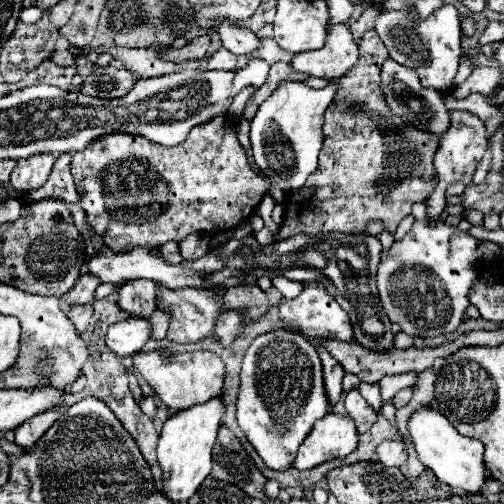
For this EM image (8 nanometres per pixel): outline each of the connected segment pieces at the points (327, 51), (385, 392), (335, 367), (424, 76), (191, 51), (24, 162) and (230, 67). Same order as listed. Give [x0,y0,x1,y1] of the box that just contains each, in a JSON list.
[[290,23,358,81],[378,373,412,401],[318,345,344,405],[374,5,462,93],[160,35,210,63],[10,153,54,191],[208,47,236,71]]

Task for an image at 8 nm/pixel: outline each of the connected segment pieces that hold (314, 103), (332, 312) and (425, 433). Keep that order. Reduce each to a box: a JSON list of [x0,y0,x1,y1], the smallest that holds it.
[[250,81,338,193],[280,287,354,341],[408,407,486,493]]

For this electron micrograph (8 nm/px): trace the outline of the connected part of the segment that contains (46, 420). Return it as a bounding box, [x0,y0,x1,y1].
[16,409,60,449]

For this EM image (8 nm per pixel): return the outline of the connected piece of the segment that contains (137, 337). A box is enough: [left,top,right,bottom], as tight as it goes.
[106,317,152,357]

